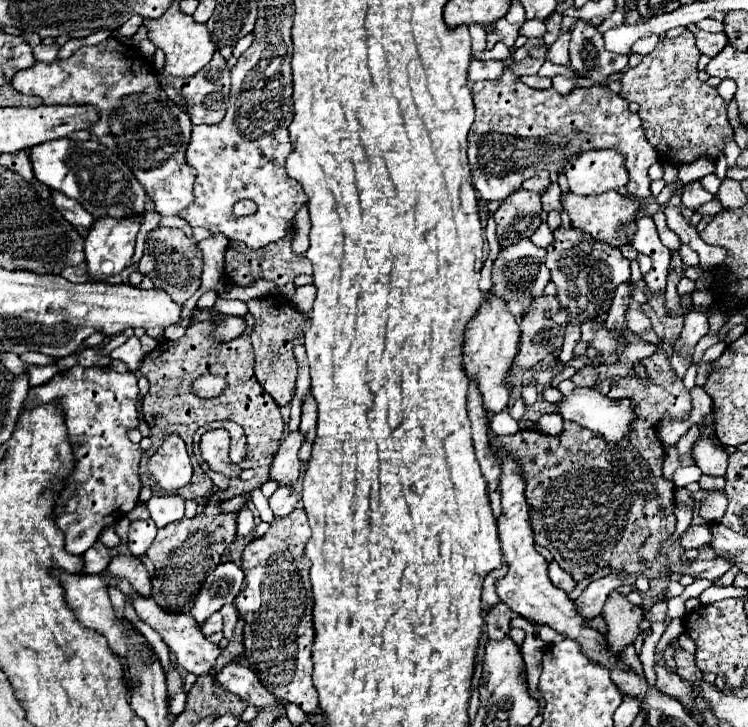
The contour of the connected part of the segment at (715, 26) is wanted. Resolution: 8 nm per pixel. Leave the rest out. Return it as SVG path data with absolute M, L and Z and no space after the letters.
M714 18L700 20L696 26L698 26L700 30L706 30L706 32L724 32L724 22L720 22L720 20L714 20Z

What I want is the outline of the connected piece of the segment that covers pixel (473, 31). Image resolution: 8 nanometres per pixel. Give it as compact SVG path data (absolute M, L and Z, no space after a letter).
M470 24L468 28L470 28L470 36L472 36L472 50L470 50L470 54L474 56L476 52L484 52L486 50L486 32L484 32L484 28L478 26L478 24Z

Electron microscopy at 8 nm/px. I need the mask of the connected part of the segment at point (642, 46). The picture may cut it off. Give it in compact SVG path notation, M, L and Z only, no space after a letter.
M650 36L650 38L642 38L642 40L638 40L636 44L634 44L634 48L632 48L632 54L650 54L654 48L656 48L656 44L658 44L658 36Z

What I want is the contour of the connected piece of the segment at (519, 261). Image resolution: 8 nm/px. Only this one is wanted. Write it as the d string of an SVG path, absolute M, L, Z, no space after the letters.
M530 238L516 242L512 246L506 246L500 250L498 258L494 260L492 266L492 294L500 296L506 302L508 312L512 312L516 318L522 318L528 304L532 304L532 300L544 292L546 284L550 282L550 270L544 264L546 258L546 250L538 248L530 242Z

